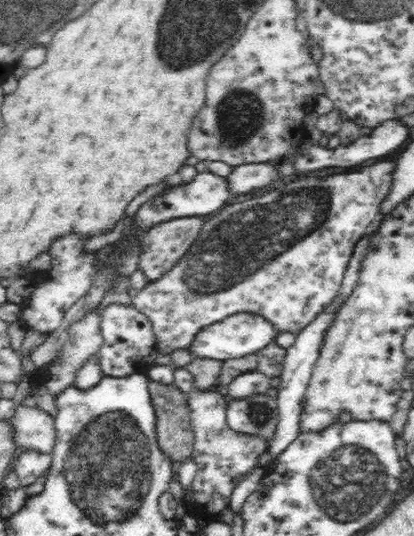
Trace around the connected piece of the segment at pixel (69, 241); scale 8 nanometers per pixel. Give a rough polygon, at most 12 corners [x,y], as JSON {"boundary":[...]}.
{"boundary":[[68,235],[52,247],[48,277],[22,303],[20,322],[58,329],[88,293],[96,252]]}

